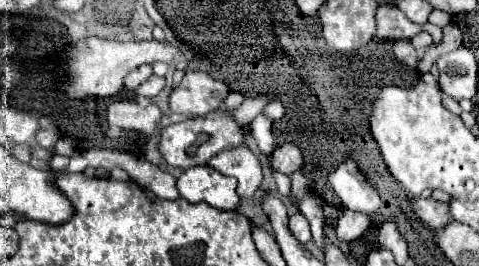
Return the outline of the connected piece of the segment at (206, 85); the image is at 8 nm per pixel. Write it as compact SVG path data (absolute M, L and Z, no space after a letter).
M187 72L183 82L171 92L169 106L177 114L205 116L211 110L221 108L229 94L227 84L217 84L207 72Z

